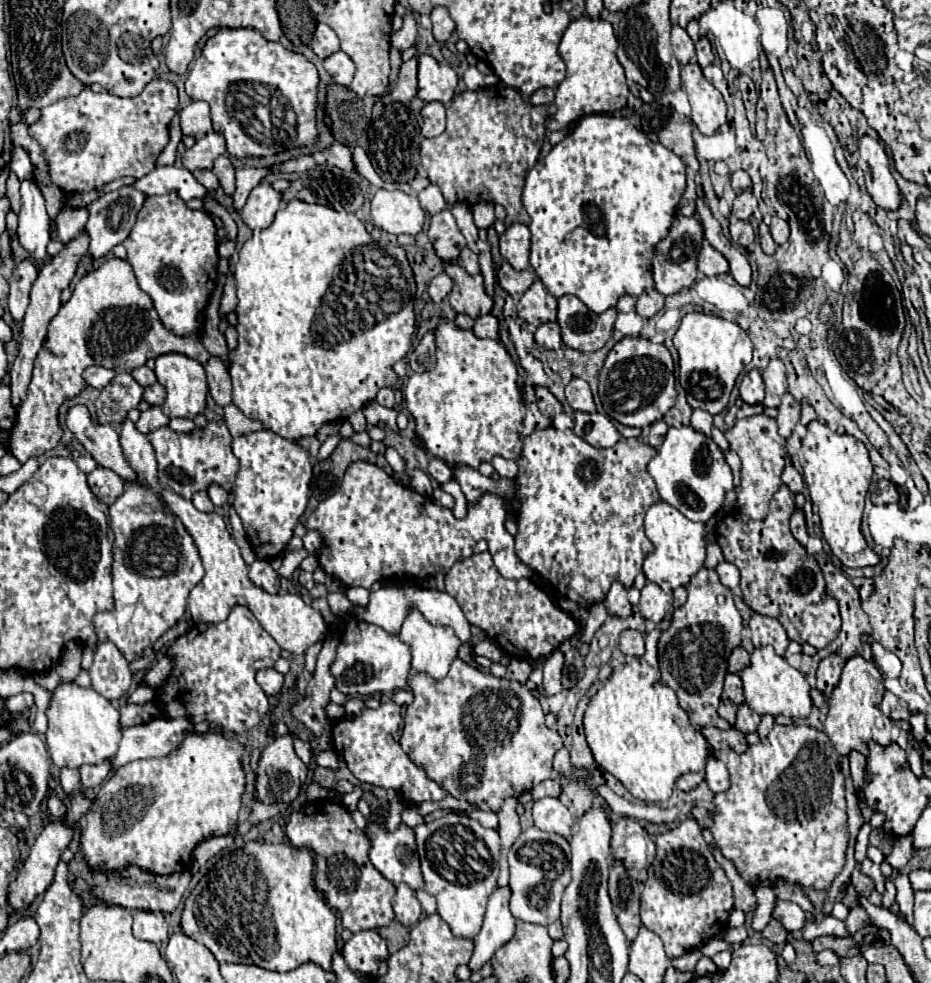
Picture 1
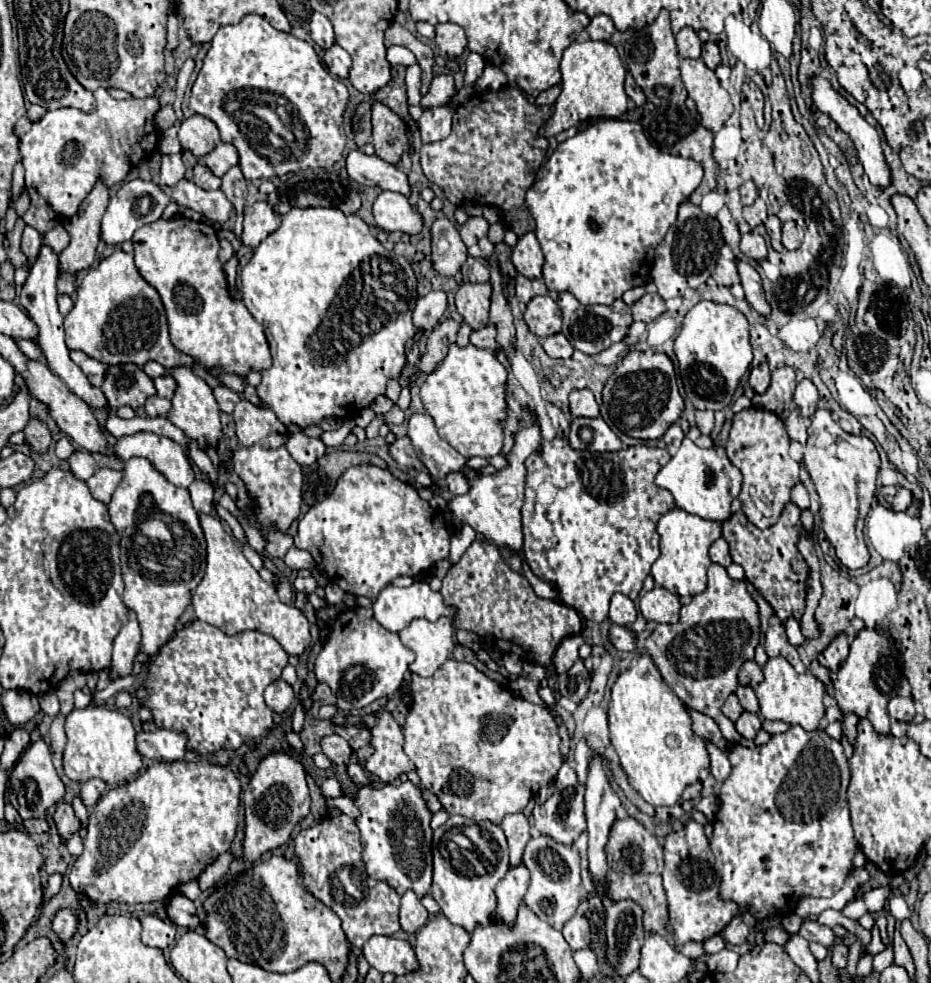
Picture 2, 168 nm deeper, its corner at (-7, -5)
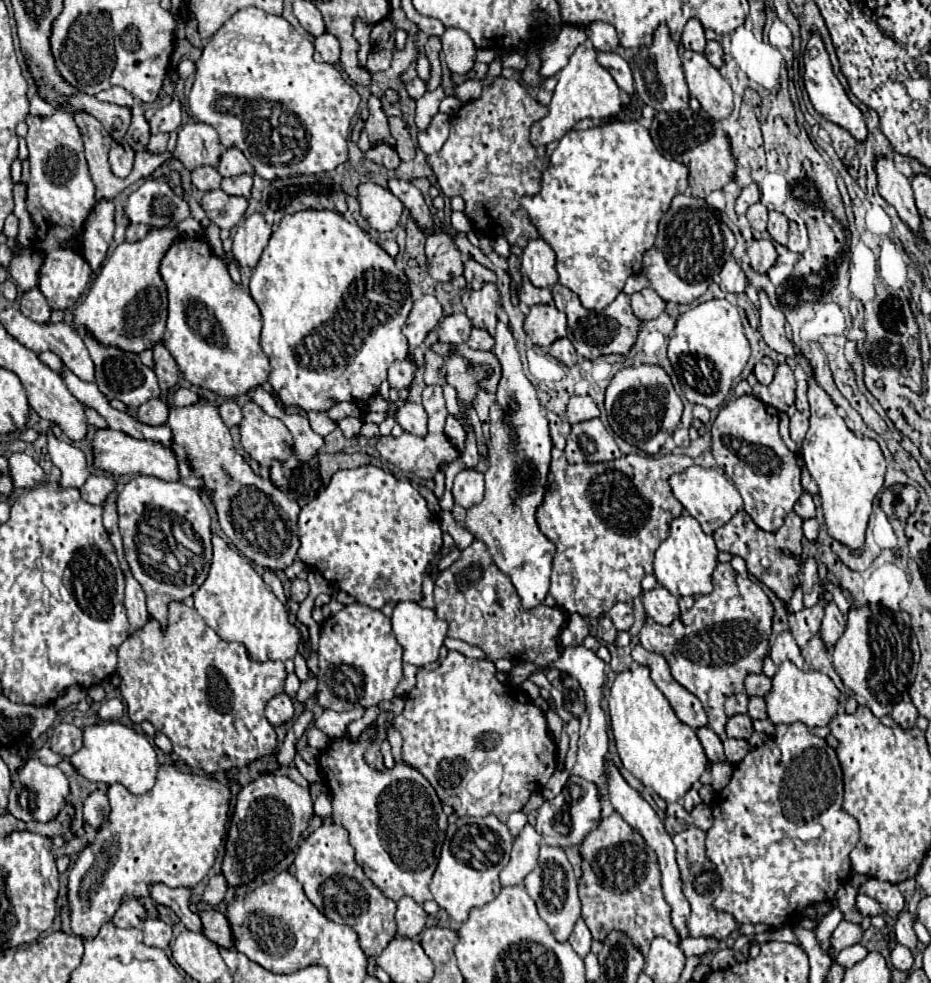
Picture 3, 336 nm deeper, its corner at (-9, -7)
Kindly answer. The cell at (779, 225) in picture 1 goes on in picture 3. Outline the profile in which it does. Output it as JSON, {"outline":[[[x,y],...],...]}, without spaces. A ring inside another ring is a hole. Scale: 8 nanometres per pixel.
{"outline":[[[791,221],[791,227],[789,227],[789,243],[787,243],[787,249],[789,251],[797,251],[797,253],[803,253],[809,245],[809,237],[807,237],[807,229],[795,221]]]}

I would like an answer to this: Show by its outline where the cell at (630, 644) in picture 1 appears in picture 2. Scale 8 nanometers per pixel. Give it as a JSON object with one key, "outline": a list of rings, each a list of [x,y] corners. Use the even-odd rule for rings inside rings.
{"outline":[[[613,625],[609,629],[609,637],[619,651],[635,651],[637,649],[637,637],[621,625]]]}

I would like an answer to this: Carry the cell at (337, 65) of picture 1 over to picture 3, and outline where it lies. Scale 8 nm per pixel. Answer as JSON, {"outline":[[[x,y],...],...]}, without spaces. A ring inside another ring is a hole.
{"outline":[[[321,33],[313,41],[315,45],[315,61],[325,61],[325,63],[339,63],[339,41],[331,33]]]}

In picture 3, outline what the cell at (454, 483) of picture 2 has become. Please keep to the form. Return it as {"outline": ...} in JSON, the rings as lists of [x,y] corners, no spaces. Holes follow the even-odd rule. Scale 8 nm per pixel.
{"outline":[[[459,471],[453,483],[455,503],[463,509],[477,505],[483,499],[483,473],[479,471]]]}

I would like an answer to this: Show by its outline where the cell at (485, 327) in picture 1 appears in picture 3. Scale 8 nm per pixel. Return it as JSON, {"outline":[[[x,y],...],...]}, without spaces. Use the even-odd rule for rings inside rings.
{"outline":[[[473,329],[473,331],[471,331],[471,337],[469,337],[469,341],[467,341],[467,345],[469,345],[471,349],[489,351],[489,349],[493,349],[495,341],[493,341],[493,337],[491,337],[485,329]]]}

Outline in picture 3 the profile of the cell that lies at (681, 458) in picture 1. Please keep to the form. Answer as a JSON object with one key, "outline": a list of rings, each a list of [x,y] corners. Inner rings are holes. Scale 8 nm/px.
{"outline":[[[693,465],[683,473],[671,475],[669,483],[671,483],[675,497],[685,507],[685,511],[701,523],[701,529],[707,535],[715,533],[719,527],[723,527],[727,521],[731,521],[731,517],[743,507],[743,499],[741,499],[739,491],[735,489],[735,485],[717,469],[703,469],[699,465]]]}

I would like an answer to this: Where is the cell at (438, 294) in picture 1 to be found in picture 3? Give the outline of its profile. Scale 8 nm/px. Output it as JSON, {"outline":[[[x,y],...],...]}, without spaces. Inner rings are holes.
{"outline":[[[423,295],[413,303],[413,309],[407,317],[403,333],[409,341],[409,347],[417,347],[423,343],[427,333],[439,323],[441,319],[441,305],[433,295]]]}

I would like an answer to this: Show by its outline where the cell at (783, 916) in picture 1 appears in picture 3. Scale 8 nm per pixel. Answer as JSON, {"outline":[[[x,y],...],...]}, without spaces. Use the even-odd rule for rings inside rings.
{"outline":[[[841,921],[841,923],[837,925],[837,929],[833,931],[831,945],[833,945],[837,951],[841,951],[841,949],[845,949],[845,947],[851,947],[851,945],[859,943],[861,937],[863,937],[861,925],[851,923],[851,921]]]}

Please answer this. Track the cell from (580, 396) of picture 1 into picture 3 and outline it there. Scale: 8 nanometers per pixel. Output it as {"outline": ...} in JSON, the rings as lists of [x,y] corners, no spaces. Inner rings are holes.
{"outline":[[[575,395],[575,397],[569,399],[569,403],[567,403],[567,421],[571,425],[581,423],[581,421],[589,421],[593,417],[599,417],[599,409],[597,409],[595,401],[589,395],[585,395],[585,397]]]}

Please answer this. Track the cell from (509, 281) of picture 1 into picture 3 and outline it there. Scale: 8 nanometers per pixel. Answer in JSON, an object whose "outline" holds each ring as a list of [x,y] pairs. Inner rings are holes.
{"outline":[[[523,277],[523,283],[521,283],[521,291],[519,291],[519,301],[523,301],[525,305],[533,307],[533,305],[551,305],[553,303],[553,295],[549,289],[539,289],[535,287],[527,277]]]}

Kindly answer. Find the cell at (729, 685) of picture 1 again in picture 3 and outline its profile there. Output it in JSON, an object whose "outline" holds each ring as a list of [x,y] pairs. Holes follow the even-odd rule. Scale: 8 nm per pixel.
{"outline":[[[751,697],[749,699],[749,717],[751,719],[767,719],[767,709],[765,709],[765,701],[761,697]]]}

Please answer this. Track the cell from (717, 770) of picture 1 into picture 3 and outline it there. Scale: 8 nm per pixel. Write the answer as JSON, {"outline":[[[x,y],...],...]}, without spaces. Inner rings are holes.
{"outline":[[[699,727],[697,729],[697,737],[705,749],[705,755],[711,763],[717,763],[717,761],[725,761],[725,755],[723,755],[723,745],[721,745],[721,739],[717,737],[717,733],[711,733],[711,727]]]}

